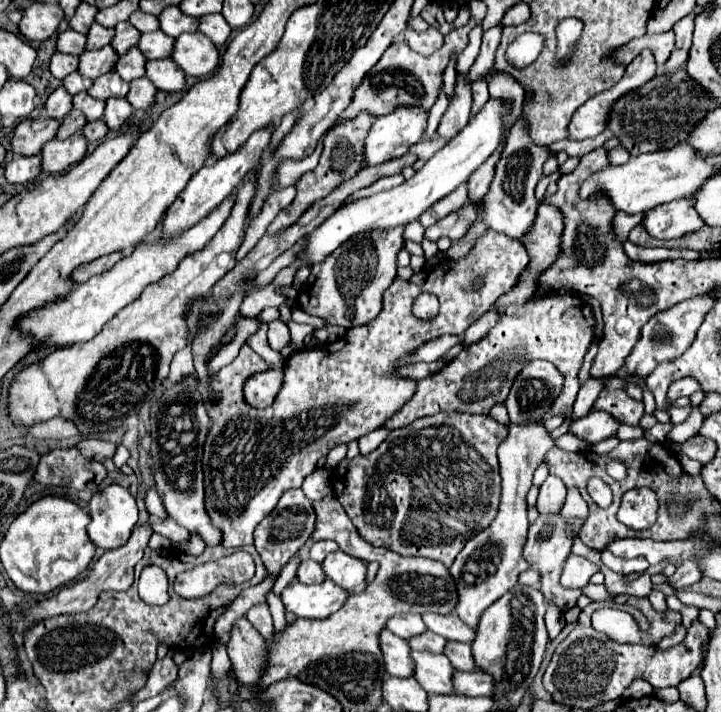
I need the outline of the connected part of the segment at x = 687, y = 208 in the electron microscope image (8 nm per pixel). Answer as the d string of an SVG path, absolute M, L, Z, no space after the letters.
M685 198L685 200L673 200L661 204L645 212L643 224L653 238L671 240L697 232L699 228L703 228L705 222L703 218L699 218L699 212L695 210L695 200Z

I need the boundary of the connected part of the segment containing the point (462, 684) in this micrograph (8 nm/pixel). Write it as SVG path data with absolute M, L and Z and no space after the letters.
M455 672L455 690L465 696L493 696L495 678L485 672Z

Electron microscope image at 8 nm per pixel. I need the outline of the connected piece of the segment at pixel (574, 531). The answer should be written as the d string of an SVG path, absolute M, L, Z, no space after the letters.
M541 514L529 528L529 538L527 544L523 548L523 554L527 556L527 560L531 560L533 568L541 572L541 592L545 596L547 602L555 602L563 612L569 610L571 606L575 606L577 598L581 594L585 594L591 598L592 601L613 601L614 595L607 592L604 584L588 584L583 589L563 588L559 578L561 578L561 570L565 566L565 560L571 556L571 546L573 546L573 538L579 536L579 530L583 528L585 520L581 518L565 518L563 514Z

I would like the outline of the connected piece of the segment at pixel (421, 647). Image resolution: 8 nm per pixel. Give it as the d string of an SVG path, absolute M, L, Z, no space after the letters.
M425 632L425 634L419 634L415 638L409 640L411 644L411 650L419 650L419 652L433 652L433 654L443 654L445 652L445 646L447 646L447 640L439 634L433 634L433 632Z

